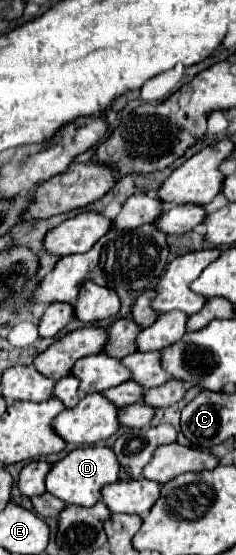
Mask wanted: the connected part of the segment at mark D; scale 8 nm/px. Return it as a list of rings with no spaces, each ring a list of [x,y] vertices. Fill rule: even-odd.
[[[84,446],[76,448],[66,458],[56,462],[46,478],[46,490],[54,494],[56,498],[64,500],[66,504],[78,504],[78,506],[94,506],[100,500],[100,490],[118,480],[120,464],[112,448],[106,446]]]

